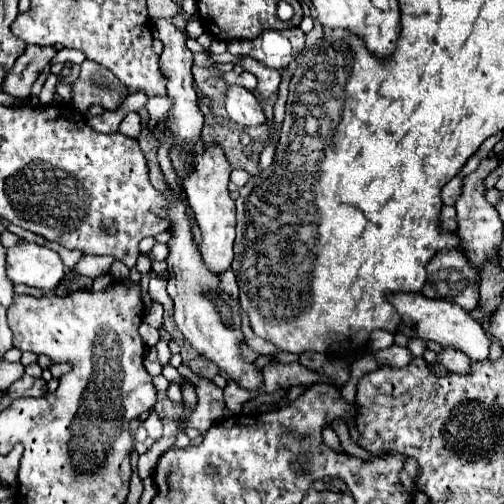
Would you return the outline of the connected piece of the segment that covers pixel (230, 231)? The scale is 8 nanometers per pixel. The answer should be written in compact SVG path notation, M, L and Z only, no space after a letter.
M210 146L204 154L196 156L196 168L192 170L192 178L184 182L184 192L190 200L190 206L196 214L196 224L200 228L200 256L212 274L222 274L230 268L234 256L234 236L236 236L236 204L228 192L228 178L230 178L230 164L222 154L220 146Z

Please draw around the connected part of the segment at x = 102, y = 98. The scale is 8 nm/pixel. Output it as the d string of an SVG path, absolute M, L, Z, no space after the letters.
M84 60L80 66L78 80L70 84L72 88L72 104L86 112L92 104L100 104L106 110L114 110L126 98L124 90L120 90L120 82L104 70L104 66L96 66L96 62Z

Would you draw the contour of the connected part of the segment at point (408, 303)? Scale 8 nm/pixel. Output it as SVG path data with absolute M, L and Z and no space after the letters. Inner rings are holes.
M394 294L390 298L390 302L396 306L396 310L404 318L398 332L406 334L408 338L420 336L424 340L438 342L446 348L454 348L454 350L464 352L472 360L486 360L488 358L490 340L486 338L482 326L462 306L448 302L448 300L432 300L432 298L426 298L424 294Z

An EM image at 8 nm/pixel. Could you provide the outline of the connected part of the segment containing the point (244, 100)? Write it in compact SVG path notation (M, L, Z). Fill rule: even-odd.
M240 84L226 86L226 110L230 120L240 126L258 126L262 124L262 106L256 96Z

